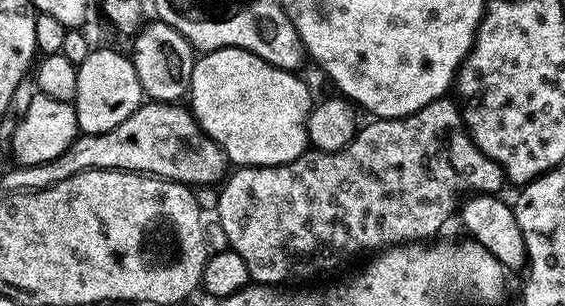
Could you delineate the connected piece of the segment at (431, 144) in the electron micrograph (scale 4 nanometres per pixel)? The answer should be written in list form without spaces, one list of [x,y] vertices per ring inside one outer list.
[[[444,96],[433,100],[433,104],[425,104],[425,108],[404,118],[371,120],[348,146],[332,154],[311,148],[289,164],[238,167],[221,186],[219,226],[227,237],[226,245],[245,260],[251,282],[279,288],[290,278],[327,274],[366,250],[378,252],[434,239],[443,222],[456,213],[455,197],[462,190],[472,195],[498,195],[505,186],[501,164],[489,160],[477,148],[467,131],[460,103],[449,99]]]

